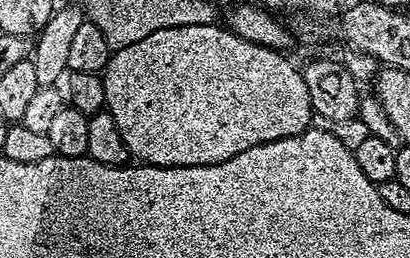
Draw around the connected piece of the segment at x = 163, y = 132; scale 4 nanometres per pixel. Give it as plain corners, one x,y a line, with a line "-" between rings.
221,25
185,26
184,28
160,28
160,32
152,32
152,36
144,36
144,40
136,40
136,44
119,46
110,55
110,63
102,74
106,109
110,111
112,120
116,120
116,128
120,128
120,136
126,145
127,155
134,154
139,163
148,166
215,166
224,160
232,160
232,156
240,156
240,152
248,152
248,148
256,148
272,140
284,140
288,136
303,134
311,129
310,118
315,117
312,104
308,100
308,84
304,84
304,76
299,67
294,67
286,59
281,50
264,48
260,44
252,44
240,36
236,36

